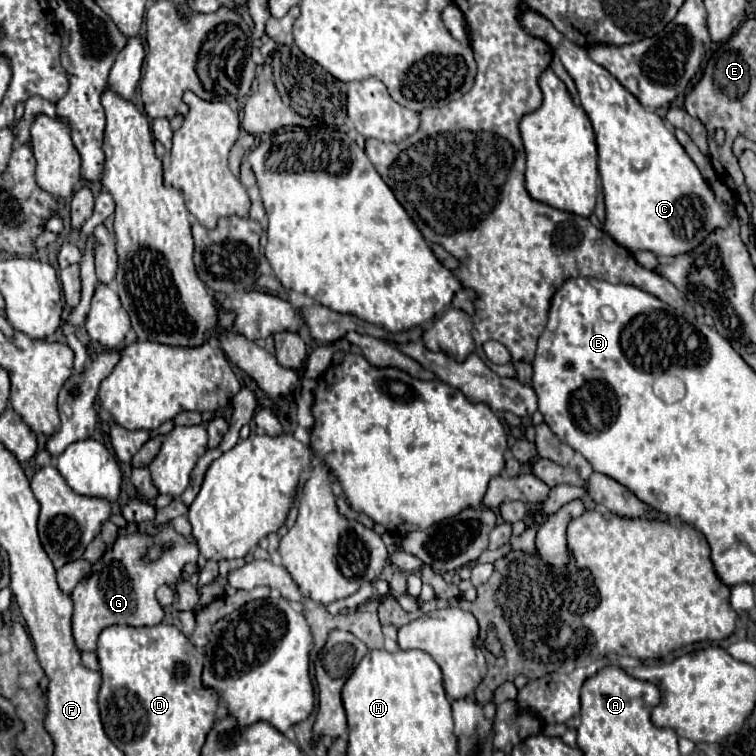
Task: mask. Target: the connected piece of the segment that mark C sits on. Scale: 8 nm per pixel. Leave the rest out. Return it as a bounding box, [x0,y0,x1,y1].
[519,9,729,257]

